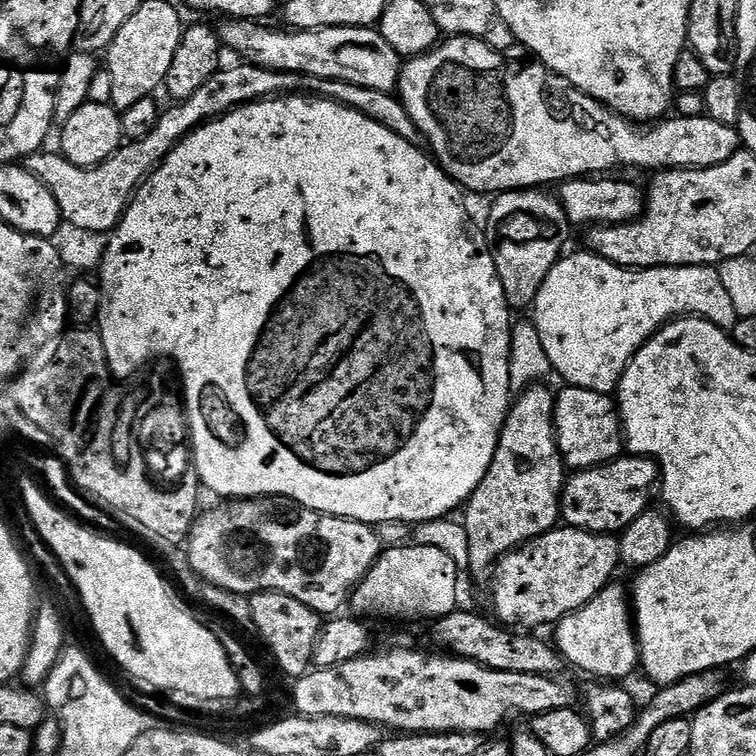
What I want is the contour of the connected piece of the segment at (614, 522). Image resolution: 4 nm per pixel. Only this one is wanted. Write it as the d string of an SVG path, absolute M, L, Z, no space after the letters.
M631 454L621 455L610 464L599 468L581 468L573 471L565 479L564 493L560 495L560 515L563 523L570 528L581 528L587 532L602 532L605 534L619 534L624 531L634 518L649 511L652 491L655 493L660 478L660 466L655 460Z

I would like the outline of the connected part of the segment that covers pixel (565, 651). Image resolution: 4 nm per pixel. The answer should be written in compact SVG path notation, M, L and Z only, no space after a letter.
M610 582L586 606L564 616L555 625L555 647L569 665L589 672L600 682L624 682L632 671L641 667L640 642L636 639L634 613L627 587Z

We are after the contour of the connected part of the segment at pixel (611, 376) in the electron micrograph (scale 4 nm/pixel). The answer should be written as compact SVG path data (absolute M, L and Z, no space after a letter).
M581 250L573 256L565 255L556 265L550 270L550 274L546 274L546 282L542 282L542 290L538 290L538 298L534 305L534 323L538 330L538 335L542 338L542 347L546 350L546 358L550 358L552 363L552 371L558 377L564 379L565 385L574 388L585 388L586 390L594 390L605 394L612 394L620 387L620 379L626 370L626 366L634 359L637 350L657 335L656 332L663 324L668 324L671 320L676 320L679 316L688 316L693 312L696 316L705 316L708 320L713 320L718 327L724 330L730 330L736 324L738 319L733 300L731 300L729 291L722 286L722 281L715 267L709 266L678 266L677 268L623 268L614 262L610 262L606 258L596 255L595 252Z

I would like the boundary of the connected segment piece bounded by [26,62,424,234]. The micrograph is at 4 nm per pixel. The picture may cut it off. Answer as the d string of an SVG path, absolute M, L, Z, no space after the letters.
M236 62L232 70L216 72L214 78L210 78L190 98L173 103L173 108L165 107L154 130L150 130L146 138L121 144L120 149L106 162L93 168L83 168L74 166L74 162L67 160L59 151L41 150L27 157L26 167L30 174L34 174L34 178L44 183L50 194L54 194L63 222L78 226L79 229L108 234L119 226L120 219L126 214L128 205L141 184L194 129L241 108L243 104L289 94L315 94L326 100L333 100L350 110L358 110L358 114L378 122L378 126L386 126L390 134L398 134L398 138L406 138L406 142L417 146L424 144L424 135L420 133L418 126L414 126L414 118L406 114L406 106L400 101L399 95L370 90L370 86L354 86L354 82L323 80L302 76L298 72L275 72L257 64Z

